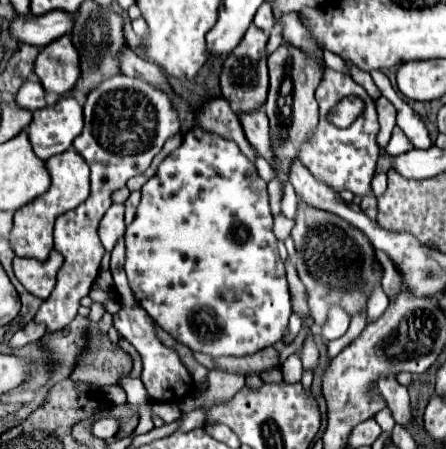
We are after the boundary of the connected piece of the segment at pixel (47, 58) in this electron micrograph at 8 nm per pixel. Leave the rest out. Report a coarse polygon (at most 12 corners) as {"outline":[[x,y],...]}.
{"outline":[[68,35],[42,47],[34,73],[42,87],[68,95],[80,57]]}

